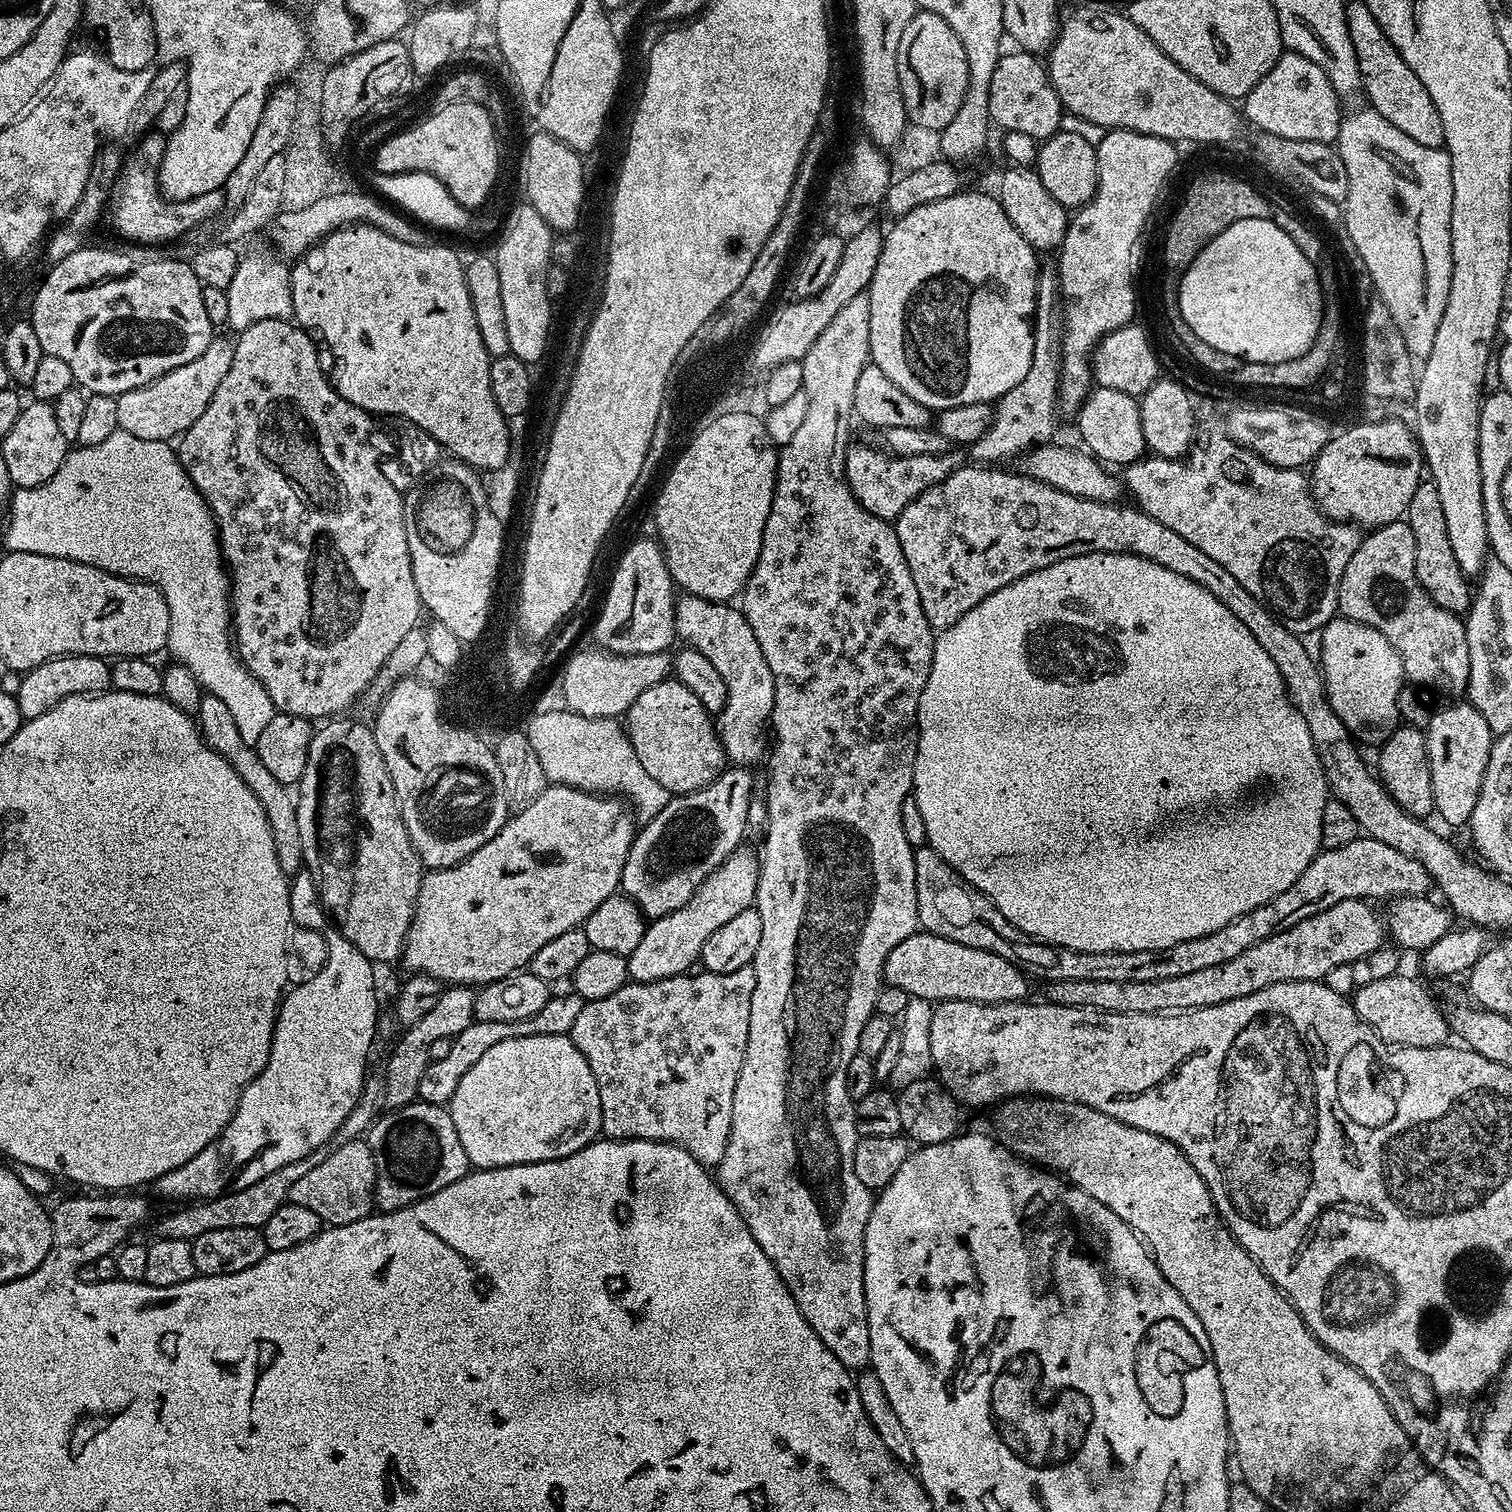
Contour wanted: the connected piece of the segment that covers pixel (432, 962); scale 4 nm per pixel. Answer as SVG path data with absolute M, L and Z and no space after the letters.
M549 783L542 790L542 794L538 794L538 798L534 802L530 802L530 806L509 815L502 830L498 830L498 834L494 834L494 838L490 838L490 842L486 842L486 846L474 850L474 854L470 854L470 858L466 858L460 864L455 864L452 868L425 871L424 880L420 883L418 890L410 930L404 939L402 964L412 968L408 970L413 973L433 976L444 986L483 986L513 975L517 970L527 969L532 963L534 954L538 954L538 950L542 950L542 946L546 946L546 942L558 938L558 934L566 934L566 930L581 927L584 921L590 918L590 914L594 914L594 910L598 910L598 906L602 906L602 902L606 902L606 898L617 895L622 870L626 866L626 858L632 845L632 837L638 831L637 825L632 825L632 816L628 813L627 807L629 808L629 805L623 799L612 794L597 794L586 792L582 788L571 788L565 784Z

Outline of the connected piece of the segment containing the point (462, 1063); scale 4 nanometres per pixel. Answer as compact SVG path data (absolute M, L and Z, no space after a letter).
M565 990L561 996L549 995L546 1006L542 1006L542 1010L538 1010L538 1014L534 1014L525 1020L519 1020L518 1022L482 1022L473 1019L472 1024L466 1026L466 1030L462 1030L458 1035L452 1037L452 1045L446 1053L446 1058L433 1060L424 1067L422 1082L418 1082L419 1099L426 1104L447 1105L454 1094L454 1090L458 1090L458 1082L462 1082L466 1070L470 1070L470 1066L474 1066L474 1062L478 1062L478 1058L482 1058L482 1054L486 1054L486 1050L490 1050L490 1046L498 1046L498 1042L506 1042L510 1038L518 1038L519 1036L569 1035L585 1003L586 1001L578 993Z

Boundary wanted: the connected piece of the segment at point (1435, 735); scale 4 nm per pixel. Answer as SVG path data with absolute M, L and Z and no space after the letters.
M1452 702L1449 708L1437 707L1432 713L1426 729L1426 754L1430 766L1430 782L1434 790L1435 815L1441 816L1448 824L1467 825L1474 814L1474 806L1478 806L1478 794L1482 790L1482 778L1486 774L1486 766L1490 762L1490 750L1494 735L1486 718L1469 702Z

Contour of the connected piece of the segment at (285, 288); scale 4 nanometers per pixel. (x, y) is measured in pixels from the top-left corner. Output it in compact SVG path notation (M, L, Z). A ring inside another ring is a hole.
M271 251L252 252L241 259L234 279L226 289L230 302L230 318L227 322L233 333L239 334L263 320L287 320L292 316L292 281L289 267Z

